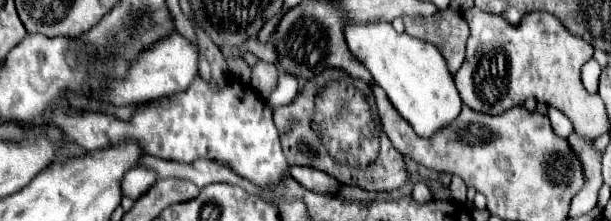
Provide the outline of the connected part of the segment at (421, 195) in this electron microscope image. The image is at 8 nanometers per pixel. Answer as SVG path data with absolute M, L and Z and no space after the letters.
M418 182L414 186L414 190L412 190L412 198L416 202L428 202L428 200L432 200L432 192L430 192L430 188L424 182Z

